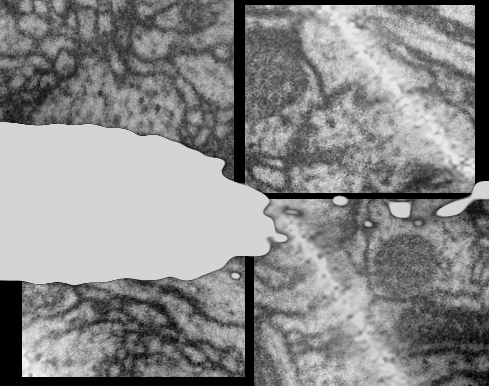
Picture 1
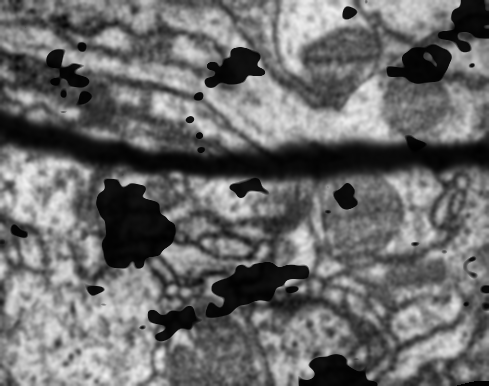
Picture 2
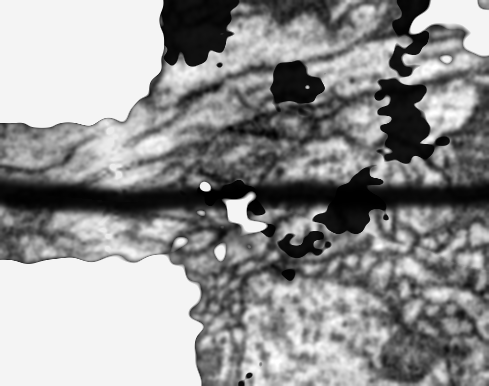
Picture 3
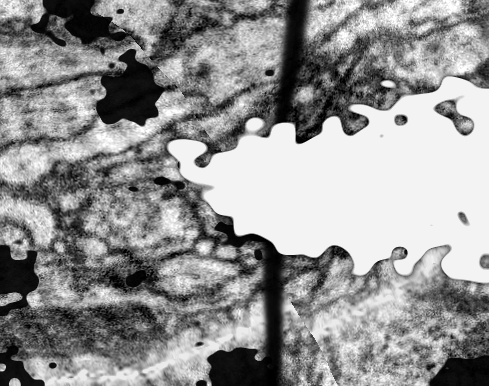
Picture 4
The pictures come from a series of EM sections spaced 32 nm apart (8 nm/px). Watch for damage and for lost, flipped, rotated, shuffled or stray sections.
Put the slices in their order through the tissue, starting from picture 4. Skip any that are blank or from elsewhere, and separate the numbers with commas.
4, 3, 1, 2

